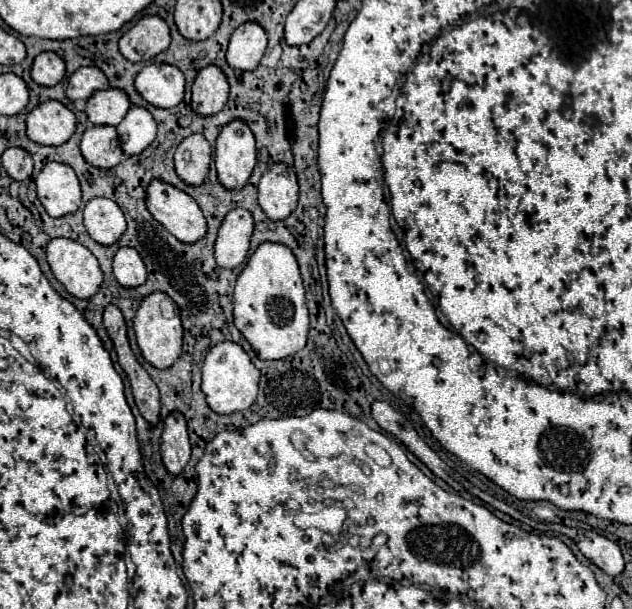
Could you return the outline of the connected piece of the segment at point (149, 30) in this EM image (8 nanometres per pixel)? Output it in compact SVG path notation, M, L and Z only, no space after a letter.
M159 16L141 18L123 38L119 40L119 52L129 62L147 62L153 56L169 48L171 36L165 20Z

